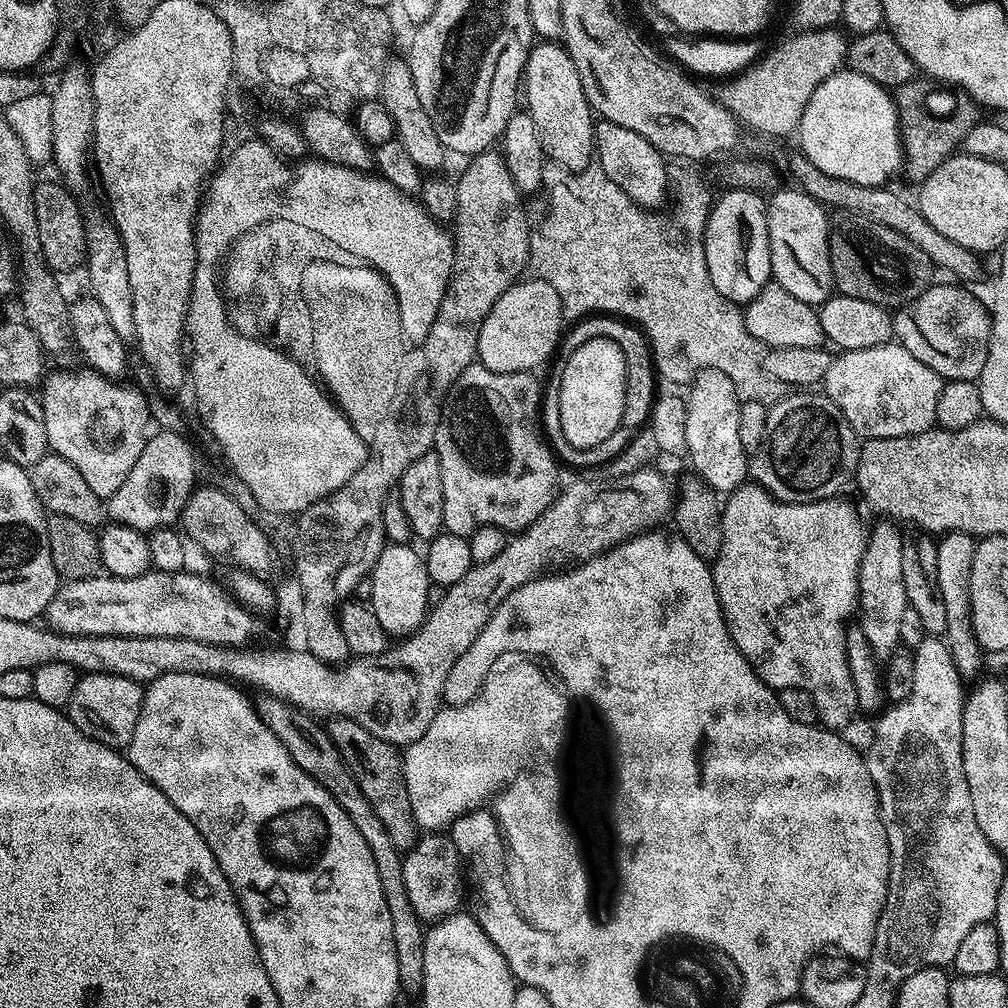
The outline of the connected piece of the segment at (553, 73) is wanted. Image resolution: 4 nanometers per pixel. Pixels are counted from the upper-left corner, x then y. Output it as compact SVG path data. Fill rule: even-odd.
M556 42L538 44L529 51L528 61L524 63L522 96L528 99L526 110L534 118L534 126L538 126L545 157L569 172L581 172L594 160L593 110L567 48Z

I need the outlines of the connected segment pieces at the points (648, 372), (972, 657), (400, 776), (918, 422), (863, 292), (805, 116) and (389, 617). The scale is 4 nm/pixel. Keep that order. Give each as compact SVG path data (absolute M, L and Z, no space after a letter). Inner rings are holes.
M592 314L579 322L573 323L563 333L563 343L575 346L582 340L590 338L610 338L622 350L622 358L626 358L626 394L628 400L628 412L622 410L621 425L625 428L639 430L649 423L652 406L656 403L658 395L658 373L656 364L652 361L652 345L648 343L648 337L637 325L611 314ZM572 328L572 329L570 329Z
M946 532L936 540L938 550L938 591L942 594L942 602L946 606L946 643L956 663L961 677L968 678L980 668L982 649L972 639L970 617L968 615L968 595L970 594L970 566L974 566L974 550L977 537L965 532Z
M346 716L331 717L326 727L330 742L338 746L338 754L342 754L342 762L346 762L366 802L370 802L370 806L374 806L374 814L382 818L382 826L386 826L386 834L390 834L390 842L394 842L394 846L401 850L412 848L418 839L418 825L412 813L410 798L406 794L404 765L397 745L370 734L366 726L360 726Z
M889 342L882 346L870 346L862 350L844 350L833 359L830 370L826 370L822 381L822 392L831 398L834 406L842 410L846 422L864 438L898 438L899 436L917 436L929 431L936 424L936 411L940 391L945 381L941 380L930 366L918 362L910 350L900 344Z
M839 210L831 213L828 222L828 253L832 267L832 283L835 291L842 296L862 298L862 302L874 302L878 306L895 310L917 300L924 291L933 284L934 266L926 254L910 240L890 226L872 222L870 218L859 216L853 212Z
M851 70L834 73L814 90L802 114L799 136L799 151L810 158L818 170L826 170L826 174L858 186L887 185L888 179L899 168L901 171L906 160L900 113L893 93L868 76Z
M385 543L370 573L372 609L374 614L378 614L378 622L382 622L382 630L392 638L407 638L417 632L430 611L428 571L423 555L419 551L416 553L412 547L411 543Z

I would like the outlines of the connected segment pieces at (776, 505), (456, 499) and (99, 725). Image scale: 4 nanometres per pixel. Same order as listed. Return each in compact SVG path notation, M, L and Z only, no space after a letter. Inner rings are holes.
M745 482L741 484L740 487L736 488L730 493L727 499L723 501L722 511L720 513L720 521L722 522L722 550L718 554L718 558L711 565L712 581L716 587L720 609L724 615L724 621L726 622L728 633L734 642L734 646L738 646L738 650L744 655L746 662L752 667L752 671L755 672L757 678L760 679L763 684L767 684L769 688L773 690L779 690L781 688L801 688L802 690L809 692L814 698L814 706L816 707L816 715L819 723L829 730L844 730L844 727L855 718L856 712L858 713L856 691L854 690L854 682L852 681L852 668L848 665L850 648L847 643L844 645L844 628L840 623L842 623L851 612L853 615L854 609L858 604L858 597L860 594L860 559L864 553L864 545L866 543L866 527L864 528L863 524L860 522L860 516L856 513L855 506L847 504L846 501L840 499L841 498L829 498L827 500L815 500L813 504L787 504L785 500L777 500L775 496L771 496L766 489L761 488L760 485L755 482Z
M474 362L454 382L454 386L444 399L444 409L440 415L440 425L436 431L434 451L438 454L438 462L442 462L442 498L444 499L444 528L459 536L471 536L476 529L493 524L496 528L503 528L505 533L515 534L524 531L537 520L543 512L552 505L558 491L556 484L557 457L551 447L542 439L542 432L536 429L536 411L540 408L540 384L535 380L532 372L495 372Z
M89 672L77 679L74 694L66 706L66 715L78 730L82 730L82 734L117 750L124 750L134 738L134 726L138 726L138 714L143 701L141 681Z

